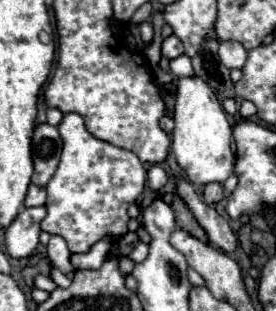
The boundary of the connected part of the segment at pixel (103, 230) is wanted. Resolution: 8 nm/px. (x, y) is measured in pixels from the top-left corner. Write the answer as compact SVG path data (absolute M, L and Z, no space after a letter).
M73 112L65 114L63 122L59 124L59 132L63 138L63 152L59 158L59 168L53 174L51 182L47 184L47 204L45 204L47 216L41 220L41 230L65 238L71 254L89 252L89 248L103 238L109 238L111 242L119 242L129 232L127 208L145 190L145 182L147 182L145 166L131 150L117 148L109 142L93 138L87 132L83 118L79 114Z

